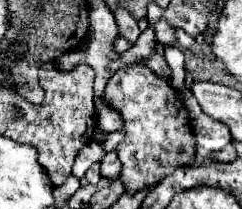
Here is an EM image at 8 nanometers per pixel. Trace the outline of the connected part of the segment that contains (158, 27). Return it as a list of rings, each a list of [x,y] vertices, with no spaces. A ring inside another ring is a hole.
[[[166,20],[156,22],[152,28],[154,28],[154,34],[156,34],[156,42],[160,42],[162,46],[166,46],[166,44],[174,44],[174,42],[176,42],[176,38],[174,38],[174,30],[168,26]]]

